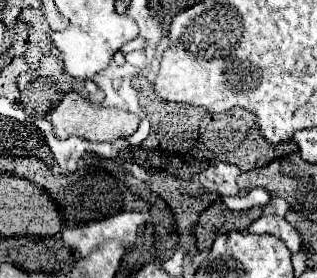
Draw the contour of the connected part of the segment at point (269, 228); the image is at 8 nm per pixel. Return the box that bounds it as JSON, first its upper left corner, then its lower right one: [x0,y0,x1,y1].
[247,216,301,254]

